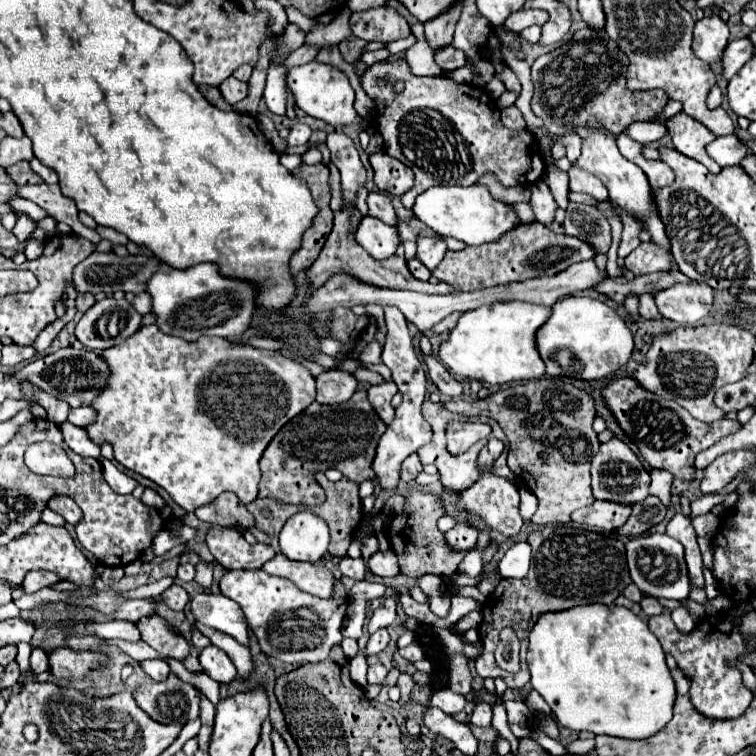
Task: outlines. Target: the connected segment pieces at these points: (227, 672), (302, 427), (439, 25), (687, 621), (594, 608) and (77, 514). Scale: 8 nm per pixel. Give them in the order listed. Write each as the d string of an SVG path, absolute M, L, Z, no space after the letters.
M208 645L200 651L200 665L204 673L218 683L230 683L236 677L236 667L232 667L228 655L214 645Z
M356 391L346 403L340 405L312 403L292 421L288 421L268 443L260 459L262 481L258 487L258 499L270 497L292 505L316 505L314 475L320 469L326 471L328 463L330 467L338 467L342 475L356 481L358 485L374 479L370 465L382 433L384 423L368 403L366 391Z
M448 7L448 11L444 11L444 15L438 15L436 19L430 19L424 23L426 39L432 49L452 43L452 35L454 35L458 17L460 17L460 7Z
M682 603L682 605L678 605L674 611L672 611L672 619L674 619L674 623L676 623L676 627L680 629L680 631L690 631L696 623L694 623L694 619L692 619L692 615L690 615L690 609Z
M592 603L560 613L548 611L540 615L530 631L526 663L532 673L532 687L542 695L556 721L566 729L624 739L646 739L672 719L676 687L666 665L662 645L648 625L626 607Z
M56 495L56 499L50 499L50 501L48 501L48 507L50 507L52 511L60 513L60 515L62 515L68 523L72 523L72 525L76 525L76 523L80 521L80 517L82 517L80 507L76 505L74 499L68 499L68 495Z

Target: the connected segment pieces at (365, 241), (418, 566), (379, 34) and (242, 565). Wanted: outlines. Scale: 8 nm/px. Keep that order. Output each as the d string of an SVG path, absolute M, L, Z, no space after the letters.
M366 215L356 229L356 243L362 245L370 257L388 259L400 243L398 227L388 227L386 223L380 223L380 219Z
M414 493L406 497L406 507L400 515L392 517L388 527L388 537L392 543L392 551L400 561L400 571L410 577L418 577L424 573L436 573L440 577L450 575L456 571L458 563L462 561L464 553L454 553L446 547L444 535L438 531L436 521L442 517L442 503L436 497L428 497L422 493Z
M390 5L374 7L362 13L350 15L350 29L352 35L364 39L364 41L396 41L410 35L408 21Z
M212 529L206 535L206 545L214 559L228 571L232 569L258 569L274 557L274 549L266 543L250 545L234 529Z

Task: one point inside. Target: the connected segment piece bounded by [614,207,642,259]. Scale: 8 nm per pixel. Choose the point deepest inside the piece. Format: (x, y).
(630, 241)

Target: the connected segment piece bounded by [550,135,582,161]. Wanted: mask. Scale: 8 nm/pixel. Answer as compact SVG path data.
M578 135L550 137L550 141L552 141L552 143L560 143L560 145L564 145L564 147L566 147L566 151L568 151L568 159L570 159L570 161L578 159L578 155L580 155L580 145L582 145L582 139L580 139Z

